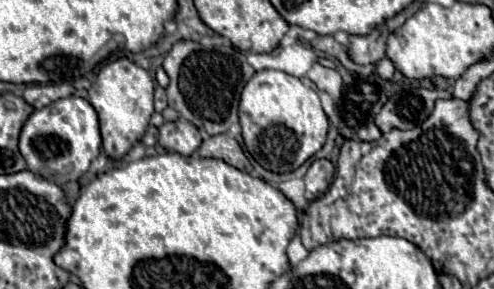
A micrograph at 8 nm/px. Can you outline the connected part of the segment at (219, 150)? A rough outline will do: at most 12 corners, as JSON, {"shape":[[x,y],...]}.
{"shape":[[227,133],[207,137],[201,157],[251,173],[253,167],[241,145]]}

